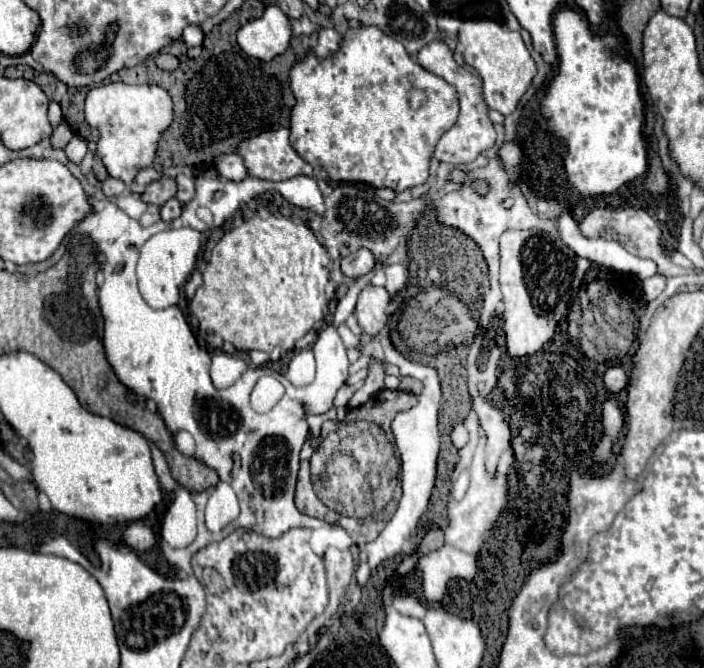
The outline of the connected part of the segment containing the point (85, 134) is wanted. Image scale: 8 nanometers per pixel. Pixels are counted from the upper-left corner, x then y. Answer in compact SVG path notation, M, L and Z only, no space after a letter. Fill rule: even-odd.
M54 78L54 100L60 104L64 120L68 122L68 126L72 128L74 134L78 134L86 142L90 142L90 140L96 142L100 138L98 130L92 130L84 120L86 90L88 88L70 88Z

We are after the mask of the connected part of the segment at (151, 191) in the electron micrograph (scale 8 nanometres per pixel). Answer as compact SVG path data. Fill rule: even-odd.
M164 176L164 178L146 186L146 192L142 194L142 200L148 202L148 204L162 206L164 202L168 202L174 196L176 196L176 180Z

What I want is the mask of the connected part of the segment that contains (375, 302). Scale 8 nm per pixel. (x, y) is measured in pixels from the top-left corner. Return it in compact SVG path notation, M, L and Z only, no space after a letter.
M366 286L360 292L354 314L358 318L358 326L362 328L362 332L366 332L368 336L374 336L374 334L378 334L378 330L382 326L386 326L388 304L390 304L390 294L386 288Z

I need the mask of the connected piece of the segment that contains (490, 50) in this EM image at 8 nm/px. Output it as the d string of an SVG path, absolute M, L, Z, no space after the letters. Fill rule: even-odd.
M466 20L458 38L464 50L464 62L472 66L484 80L482 96L486 106L490 110L498 110L504 116L512 114L524 92L530 88L532 78L536 76L536 64L526 50L522 36L492 20Z

